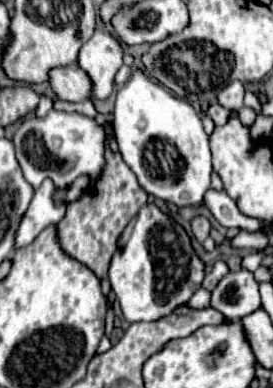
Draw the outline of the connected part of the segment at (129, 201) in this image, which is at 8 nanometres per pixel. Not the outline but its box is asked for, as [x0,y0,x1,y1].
[56,122,148,280]

